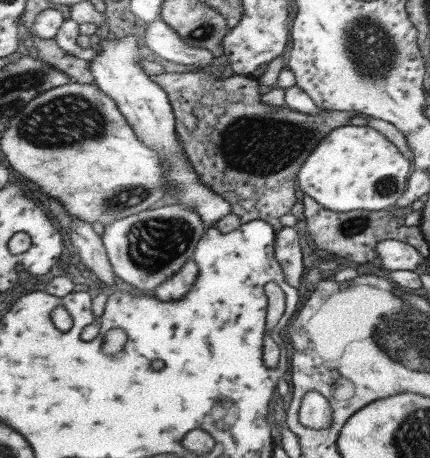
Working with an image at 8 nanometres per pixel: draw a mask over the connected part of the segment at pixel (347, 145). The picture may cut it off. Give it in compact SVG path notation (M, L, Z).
M345 125L337 129L330 130L329 136L323 137L323 142L317 142L317 146L311 150L306 156L307 162L304 162L298 172L298 185L301 191L307 196L314 199L315 202L319 203L319 206L325 208L325 210L332 210L333 212L349 212L351 210L366 210L366 211L380 211L388 210L394 204L394 202L401 196L404 191L407 177L411 174L411 166L409 166L409 160L407 160L399 149L392 143L389 142L380 132L369 128L367 125L364 126L351 126Z

